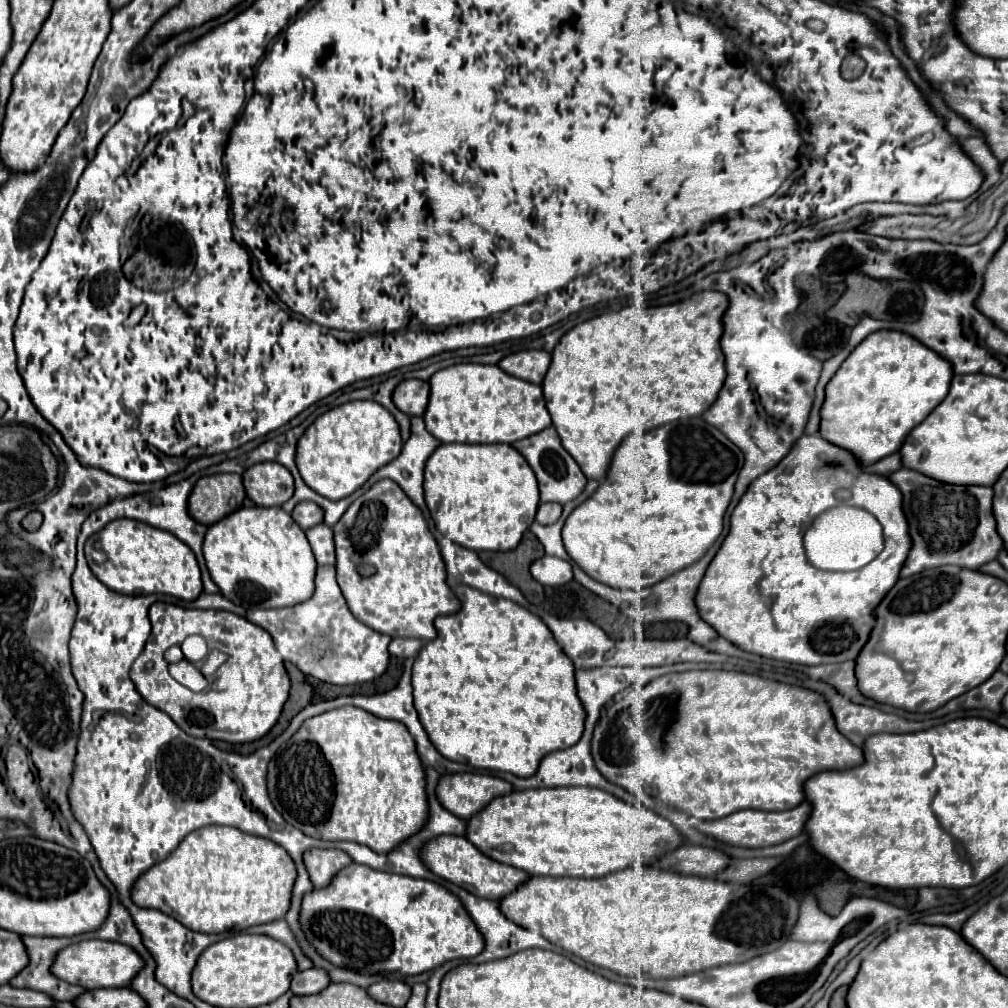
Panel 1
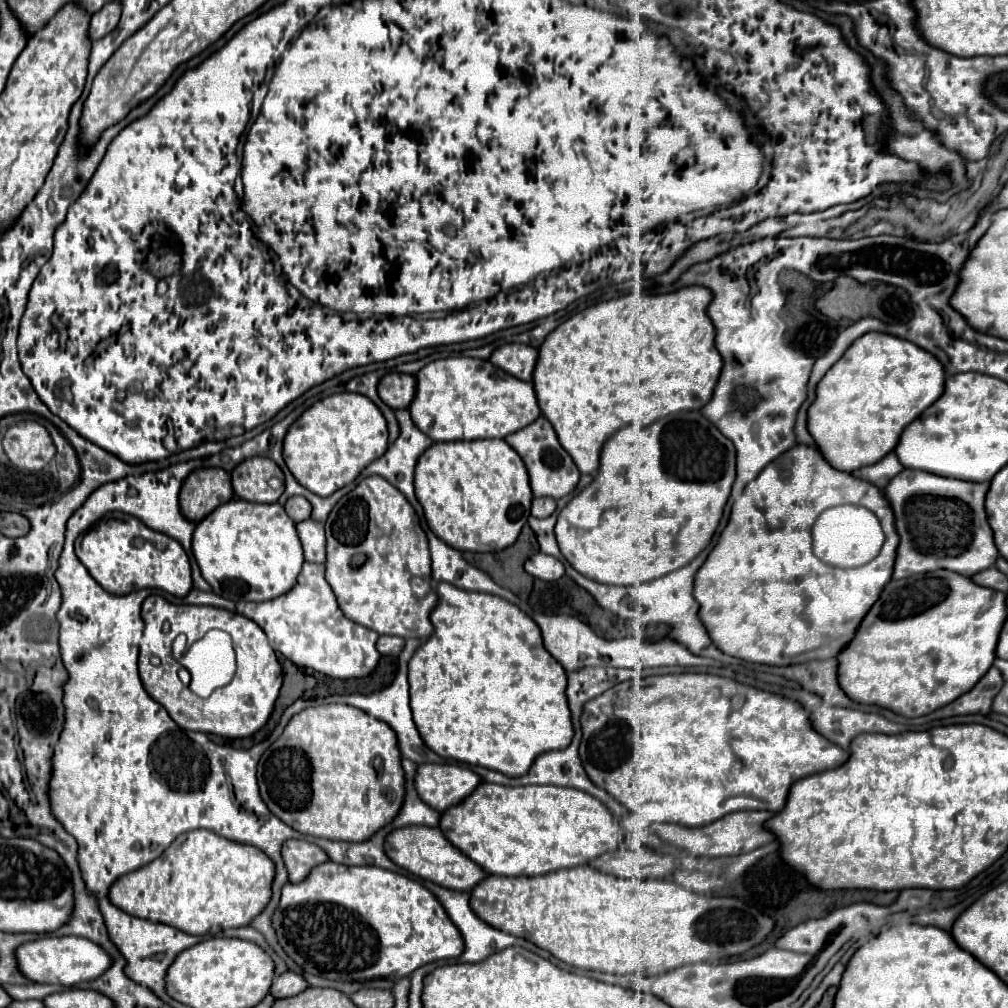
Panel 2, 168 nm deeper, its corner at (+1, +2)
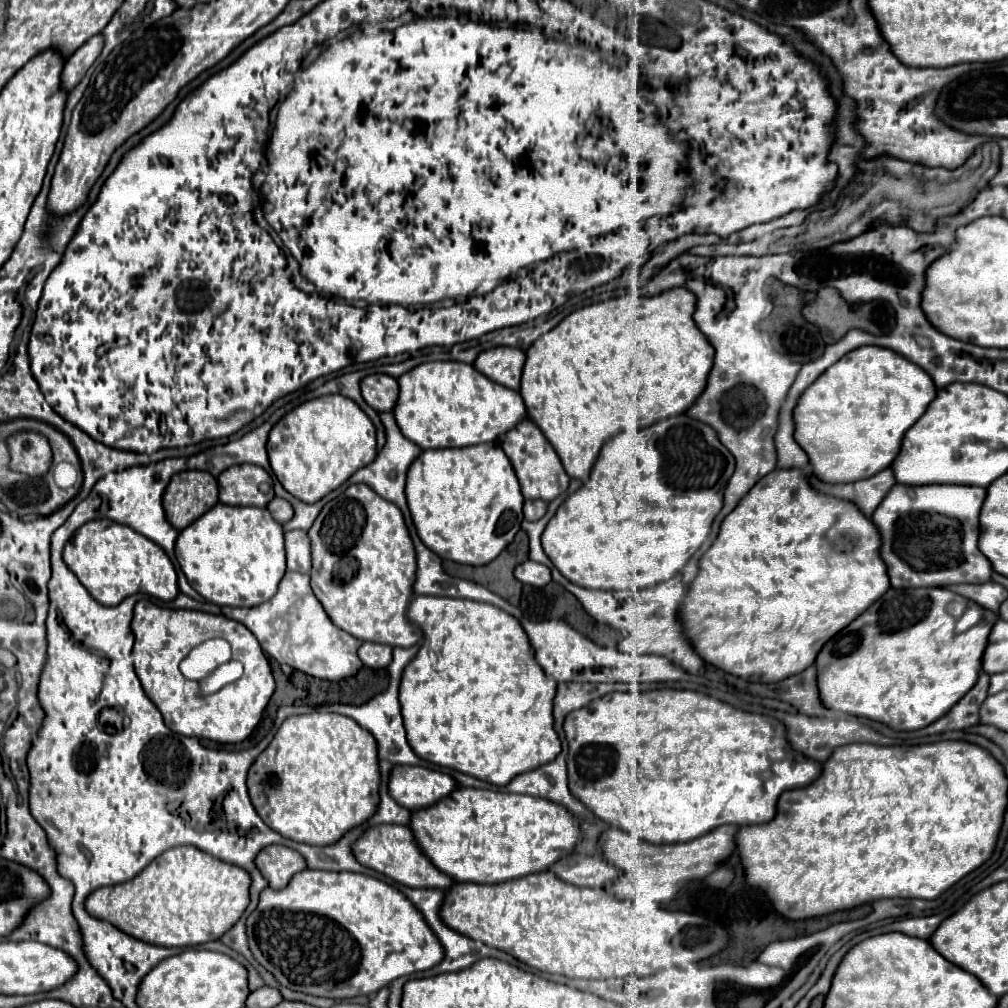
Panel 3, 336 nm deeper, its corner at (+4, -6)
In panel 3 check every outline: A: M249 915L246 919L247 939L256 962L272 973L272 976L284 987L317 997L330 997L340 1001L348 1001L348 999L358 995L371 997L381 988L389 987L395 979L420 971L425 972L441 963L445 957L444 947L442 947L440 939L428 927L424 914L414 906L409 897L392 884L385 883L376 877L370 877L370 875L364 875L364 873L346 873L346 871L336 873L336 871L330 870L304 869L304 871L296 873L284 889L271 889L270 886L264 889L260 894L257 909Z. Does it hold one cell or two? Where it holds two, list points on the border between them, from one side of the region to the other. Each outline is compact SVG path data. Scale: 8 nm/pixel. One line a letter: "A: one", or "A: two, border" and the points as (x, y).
A: one

